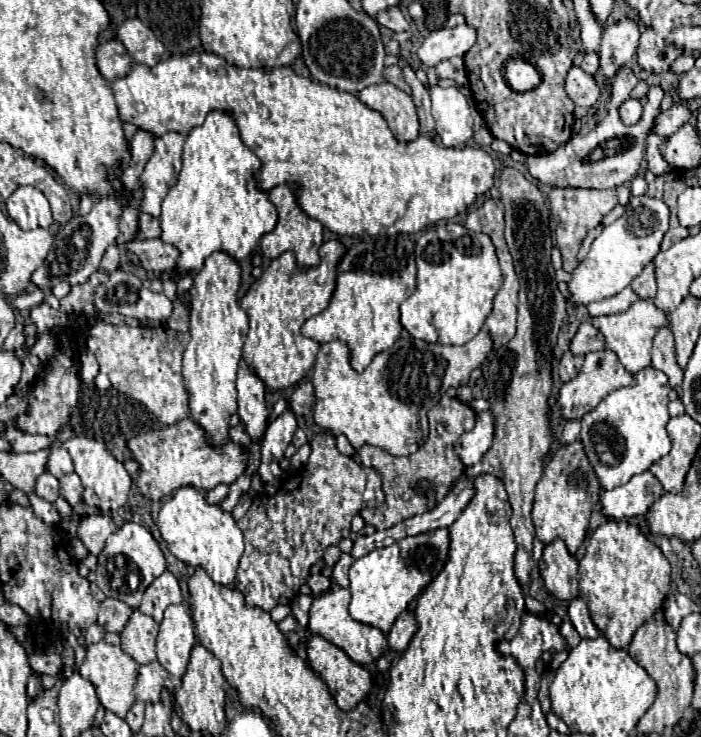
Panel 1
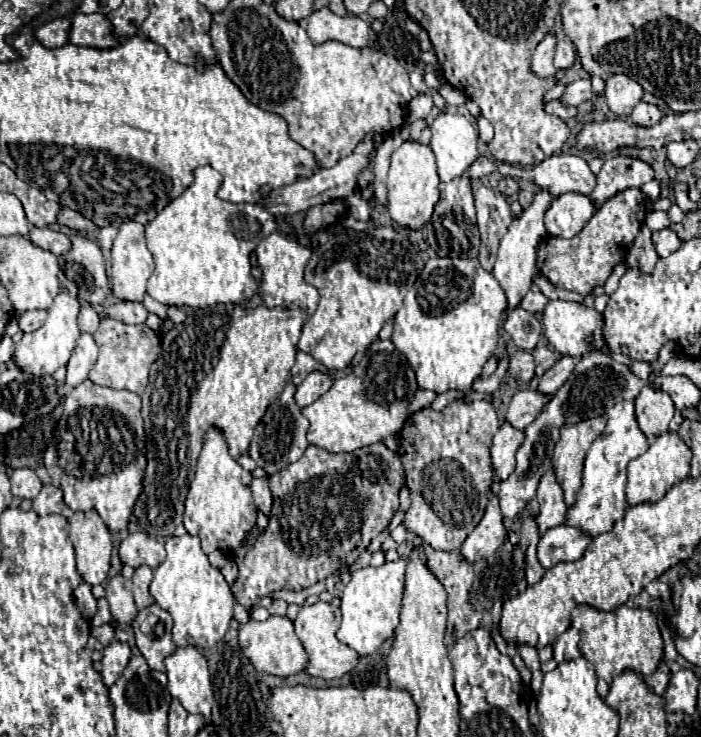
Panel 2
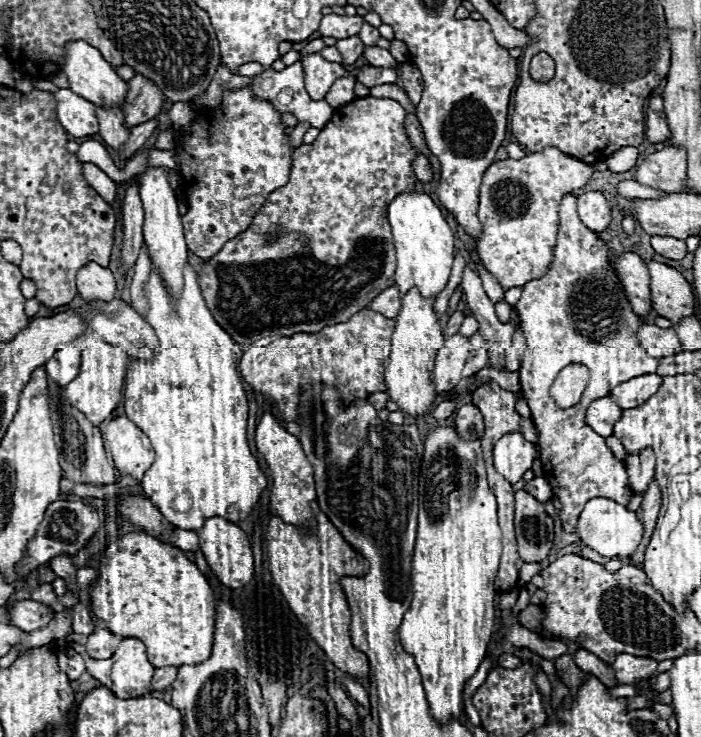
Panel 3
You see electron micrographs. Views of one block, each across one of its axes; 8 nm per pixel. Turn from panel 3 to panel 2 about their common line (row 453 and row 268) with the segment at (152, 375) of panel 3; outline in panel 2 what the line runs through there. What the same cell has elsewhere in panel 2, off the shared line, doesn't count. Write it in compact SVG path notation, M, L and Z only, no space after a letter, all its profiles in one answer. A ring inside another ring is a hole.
M200 166L194 172L194 184L182 196L172 200L152 222L146 224L146 244L154 256L156 268L148 278L148 294L166 306L206 308L214 304L242 304L258 290L250 274L250 254L268 234L276 232L274 216L258 204L232 204L216 196L222 176L212 166Z

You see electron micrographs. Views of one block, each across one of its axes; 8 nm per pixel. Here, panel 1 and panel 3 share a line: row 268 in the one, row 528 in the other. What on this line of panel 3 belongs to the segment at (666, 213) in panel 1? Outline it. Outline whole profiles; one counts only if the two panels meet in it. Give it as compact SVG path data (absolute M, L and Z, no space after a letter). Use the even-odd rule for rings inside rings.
M592 498L584 506L584 510L578 518L576 534L580 536L580 540L584 544L594 548L602 556L628 558L638 548L638 544L642 540L642 534L644 534L644 528L642 528L642 522L638 520L636 512L626 510L626 506L616 504L614 500L608 500L608 498Z

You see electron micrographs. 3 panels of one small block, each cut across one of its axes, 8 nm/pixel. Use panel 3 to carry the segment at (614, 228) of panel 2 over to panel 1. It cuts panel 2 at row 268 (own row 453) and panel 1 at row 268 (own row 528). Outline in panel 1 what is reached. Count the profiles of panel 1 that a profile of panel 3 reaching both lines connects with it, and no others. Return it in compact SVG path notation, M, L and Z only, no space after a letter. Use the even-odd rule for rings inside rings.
M552 188L552 192L548 194L548 202L550 202L550 216L556 222L556 246L562 252L562 260L564 260L564 270L574 272L574 268L578 266L576 262L576 254L578 248L584 240L584 236L596 228L602 218L618 204L618 196L616 190L592 190L592 188Z

